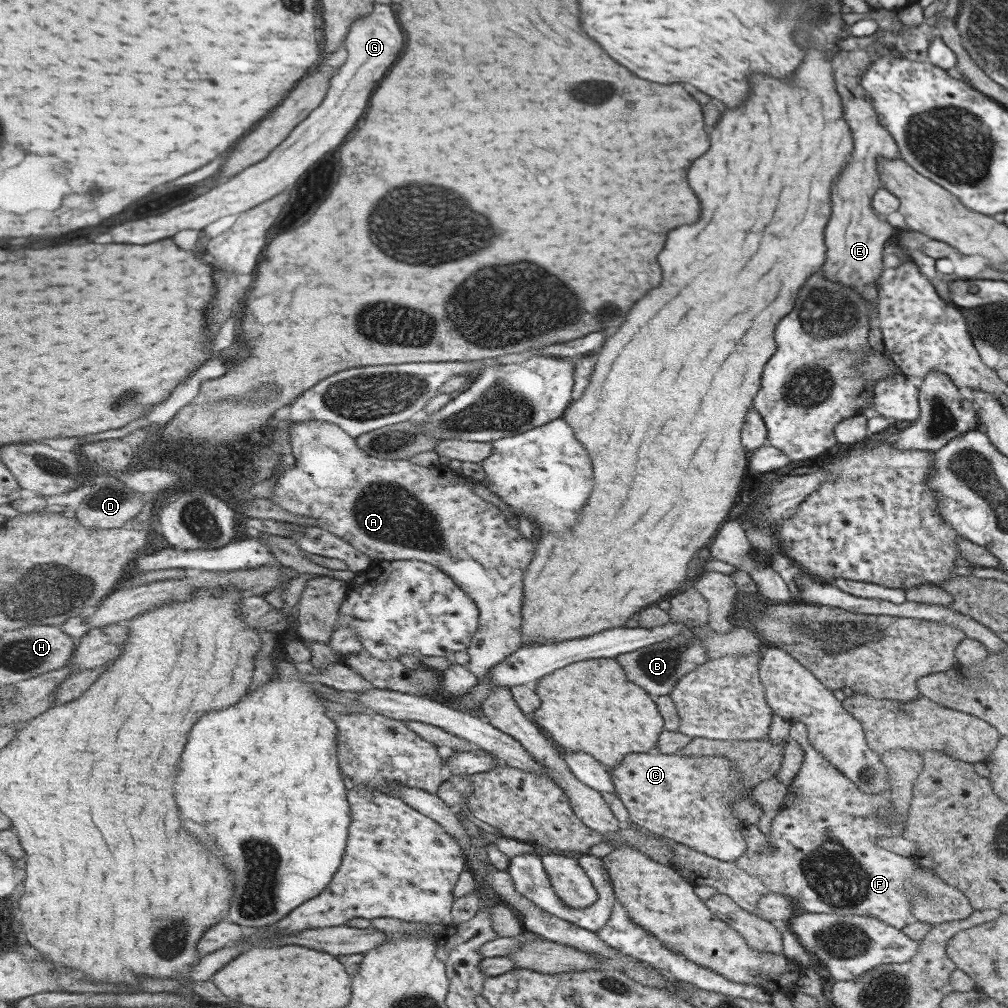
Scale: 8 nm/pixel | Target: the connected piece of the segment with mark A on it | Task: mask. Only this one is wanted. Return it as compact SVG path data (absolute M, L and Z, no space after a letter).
M303 421L294 422L291 426L290 431L290 443L293 448L293 455L295 456L295 465L283 471L281 475L278 476L275 486L273 487L273 495L269 499L273 504L278 505L282 509L293 513L296 516L308 516L309 518L314 518L318 520L319 527L344 538L347 542L353 544L357 547L359 552L366 554L370 559L374 561L377 557L383 561L393 561L393 560L417 560L421 562L429 563L431 566L438 567L446 575L450 575L456 585L460 587L462 591L467 593L468 597L472 599L473 602L477 603L480 607L480 626L477 629L476 637L473 638L468 644L468 649L466 650L467 656L469 656L469 661L467 662L467 668L479 668L479 670L472 670L472 673L476 676L476 682L487 681L487 670L483 668L493 668L505 658L509 657L509 654L493 654L495 650L501 650L501 652L513 652L521 646L521 640L519 640L519 626L521 626L521 598L523 598L523 572L525 572L525 566L529 564L531 556L533 556L533 544L525 538L521 538L521 534L507 526L503 514L499 512L499 508L495 508L495 504L489 504L489 502L483 502L481 498L477 498L469 484L465 482L465 478L457 476L455 472L451 472L450 468L445 468L445 465L441 465L441 472L437 468L421 468L421 466L413 466L409 464L408 459L383 459L375 458L373 455L369 455L367 451L361 449L358 442L355 442L353 435L350 435L343 430L338 424L333 424L325 421Z

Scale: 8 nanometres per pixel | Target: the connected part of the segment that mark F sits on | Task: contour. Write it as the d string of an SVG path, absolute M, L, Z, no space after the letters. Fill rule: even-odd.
M791 722L788 736L800 744L804 763L788 784L785 802L771 821L769 836L763 838L759 835L754 849L748 848L743 857L733 863L750 875L758 876L768 886L769 892L791 898L797 911L869 916L897 930L913 923L912 892L908 890L908 885L913 881L913 862L910 857L897 855L875 843L877 837L903 834L903 819L896 814L892 802L880 795L868 795L853 786L841 771L816 750L803 723ZM766 840L772 846L772 853L763 847L763 844L767 844Z

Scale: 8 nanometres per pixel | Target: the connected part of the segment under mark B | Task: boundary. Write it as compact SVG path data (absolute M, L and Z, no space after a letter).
M691 632L677 633L671 638L651 643L649 646L617 655L615 659L624 670L629 682L636 686L644 687L648 694L654 696L669 695L679 679L688 672L695 670L704 662L707 662L706 648L704 644L694 637Z

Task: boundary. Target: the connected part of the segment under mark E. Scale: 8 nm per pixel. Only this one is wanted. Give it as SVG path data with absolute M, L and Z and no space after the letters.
M855 50L843 54L837 60L843 62L837 70L837 92L841 94L845 106L845 122L849 122L849 130L853 130L853 158L846 162L841 178L837 178L837 186L833 186L833 214L824 229L824 245L828 246L828 254L820 274L827 280L861 292L863 286L879 279L881 250L885 240L893 234L893 228L889 230L889 224L881 222L873 214L869 202L875 196L873 192L879 188L877 171L880 159L889 160L899 156L899 148L885 127L881 132L874 106L867 100L867 91L863 92L857 84L863 70L855 70Z

